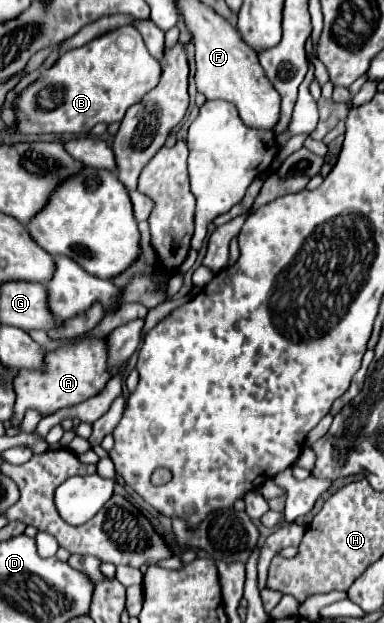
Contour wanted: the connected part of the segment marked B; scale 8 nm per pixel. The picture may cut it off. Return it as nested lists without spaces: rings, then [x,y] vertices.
[[[131,26],[115,28],[111,32],[105,32],[97,38],[93,38],[89,44],[81,48],[67,50],[59,56],[59,60],[43,72],[33,84],[29,84],[19,96],[17,96],[17,132],[23,134],[87,134],[95,124],[105,122],[121,122],[127,108],[137,104],[145,92],[153,90],[161,78],[161,64],[149,54],[139,30]]]

